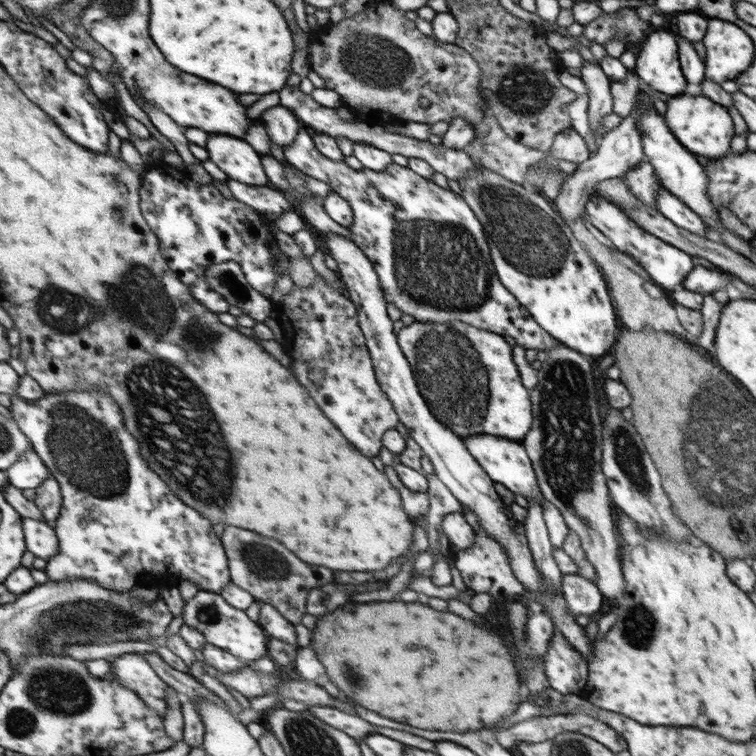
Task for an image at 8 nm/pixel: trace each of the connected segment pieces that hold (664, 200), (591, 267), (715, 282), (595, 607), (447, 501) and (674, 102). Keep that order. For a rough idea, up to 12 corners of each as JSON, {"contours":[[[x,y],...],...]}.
{"contours":[[[662,185],[656,209],[676,226],[706,235],[699,214]],[[458,177],[502,284],[562,345],[602,356],[601,269],[526,188]],[[696,265],[682,284],[704,295],[726,291],[728,273]],[[562,577],[568,614],[594,614],[604,596],[592,581]],[[433,473],[428,476],[430,498],[426,514],[429,548],[438,555],[442,518],[463,514],[462,504]],[[682,94],[666,124],[690,153],[714,160],[732,151],[727,108]]]}

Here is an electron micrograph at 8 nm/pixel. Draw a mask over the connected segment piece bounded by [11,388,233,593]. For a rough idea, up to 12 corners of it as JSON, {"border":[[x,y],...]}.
{"border":[[100,388],[12,408],[61,481],[52,581],[223,593],[214,524]]}

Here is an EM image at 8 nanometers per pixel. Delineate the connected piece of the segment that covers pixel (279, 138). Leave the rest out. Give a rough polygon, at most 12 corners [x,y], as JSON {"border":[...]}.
{"border":[[286,106],[266,110],[272,142],[284,150],[302,122]]}

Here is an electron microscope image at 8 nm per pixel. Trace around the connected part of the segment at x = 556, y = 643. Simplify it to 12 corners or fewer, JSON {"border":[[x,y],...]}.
{"border":[[557,631],[546,648],[550,687],[582,694],[587,659]]}

